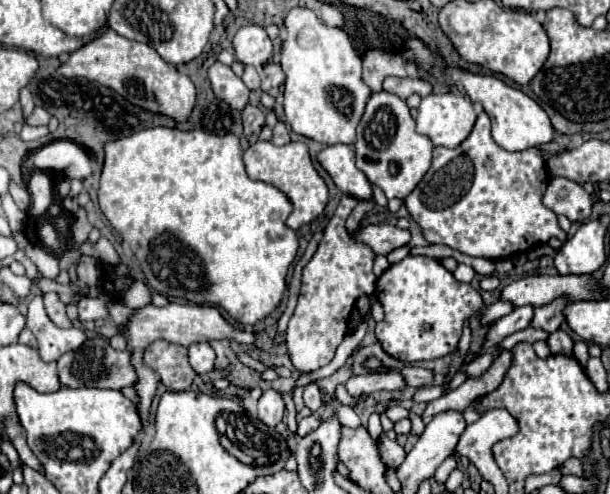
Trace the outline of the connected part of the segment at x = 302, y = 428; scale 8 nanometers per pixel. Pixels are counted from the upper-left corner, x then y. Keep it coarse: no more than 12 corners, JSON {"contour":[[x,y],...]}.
{"contour":[[317,416],[299,420],[299,436],[313,432],[321,420]]}

